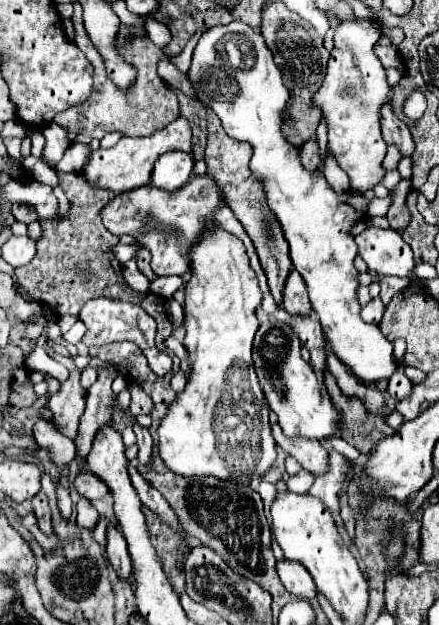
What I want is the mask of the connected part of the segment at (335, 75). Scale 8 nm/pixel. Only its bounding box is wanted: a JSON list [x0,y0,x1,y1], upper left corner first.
[312,21,392,193]

